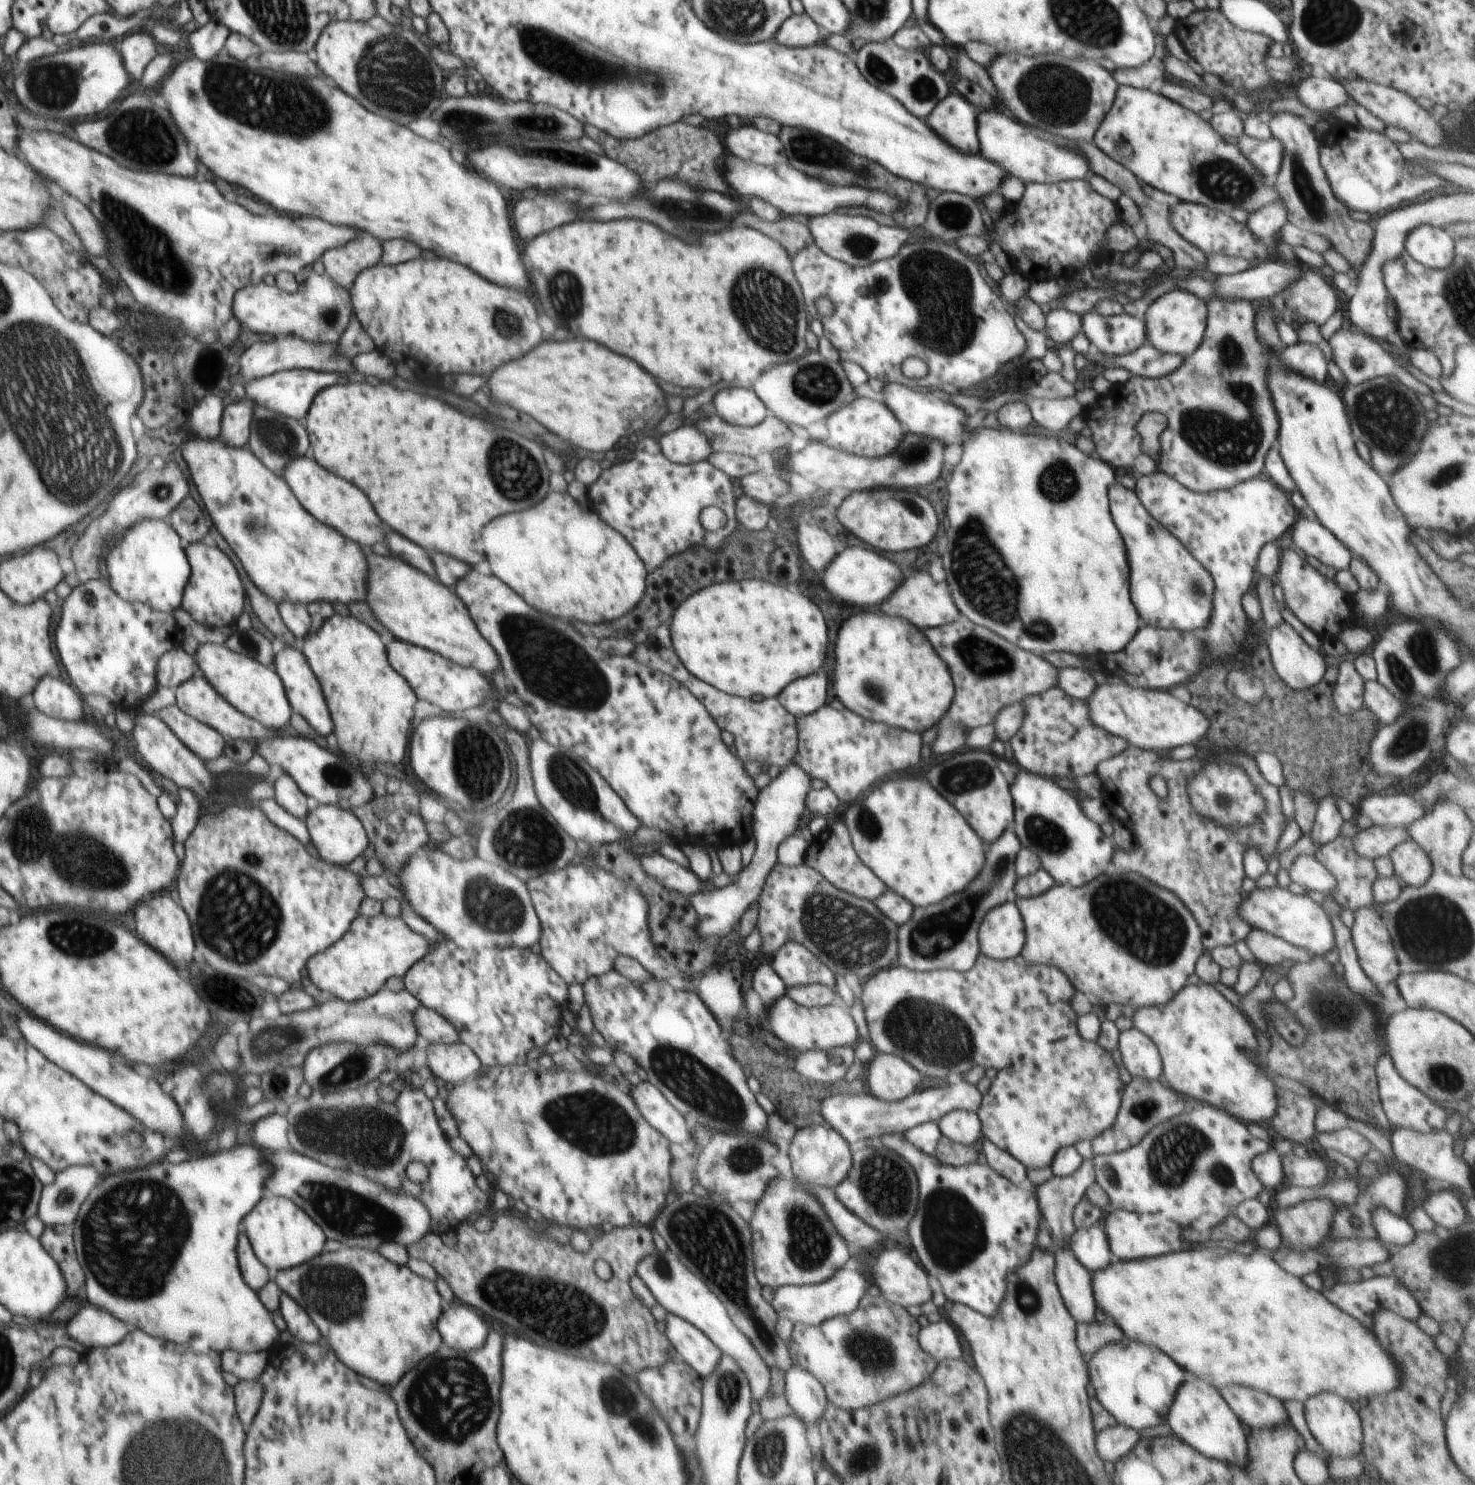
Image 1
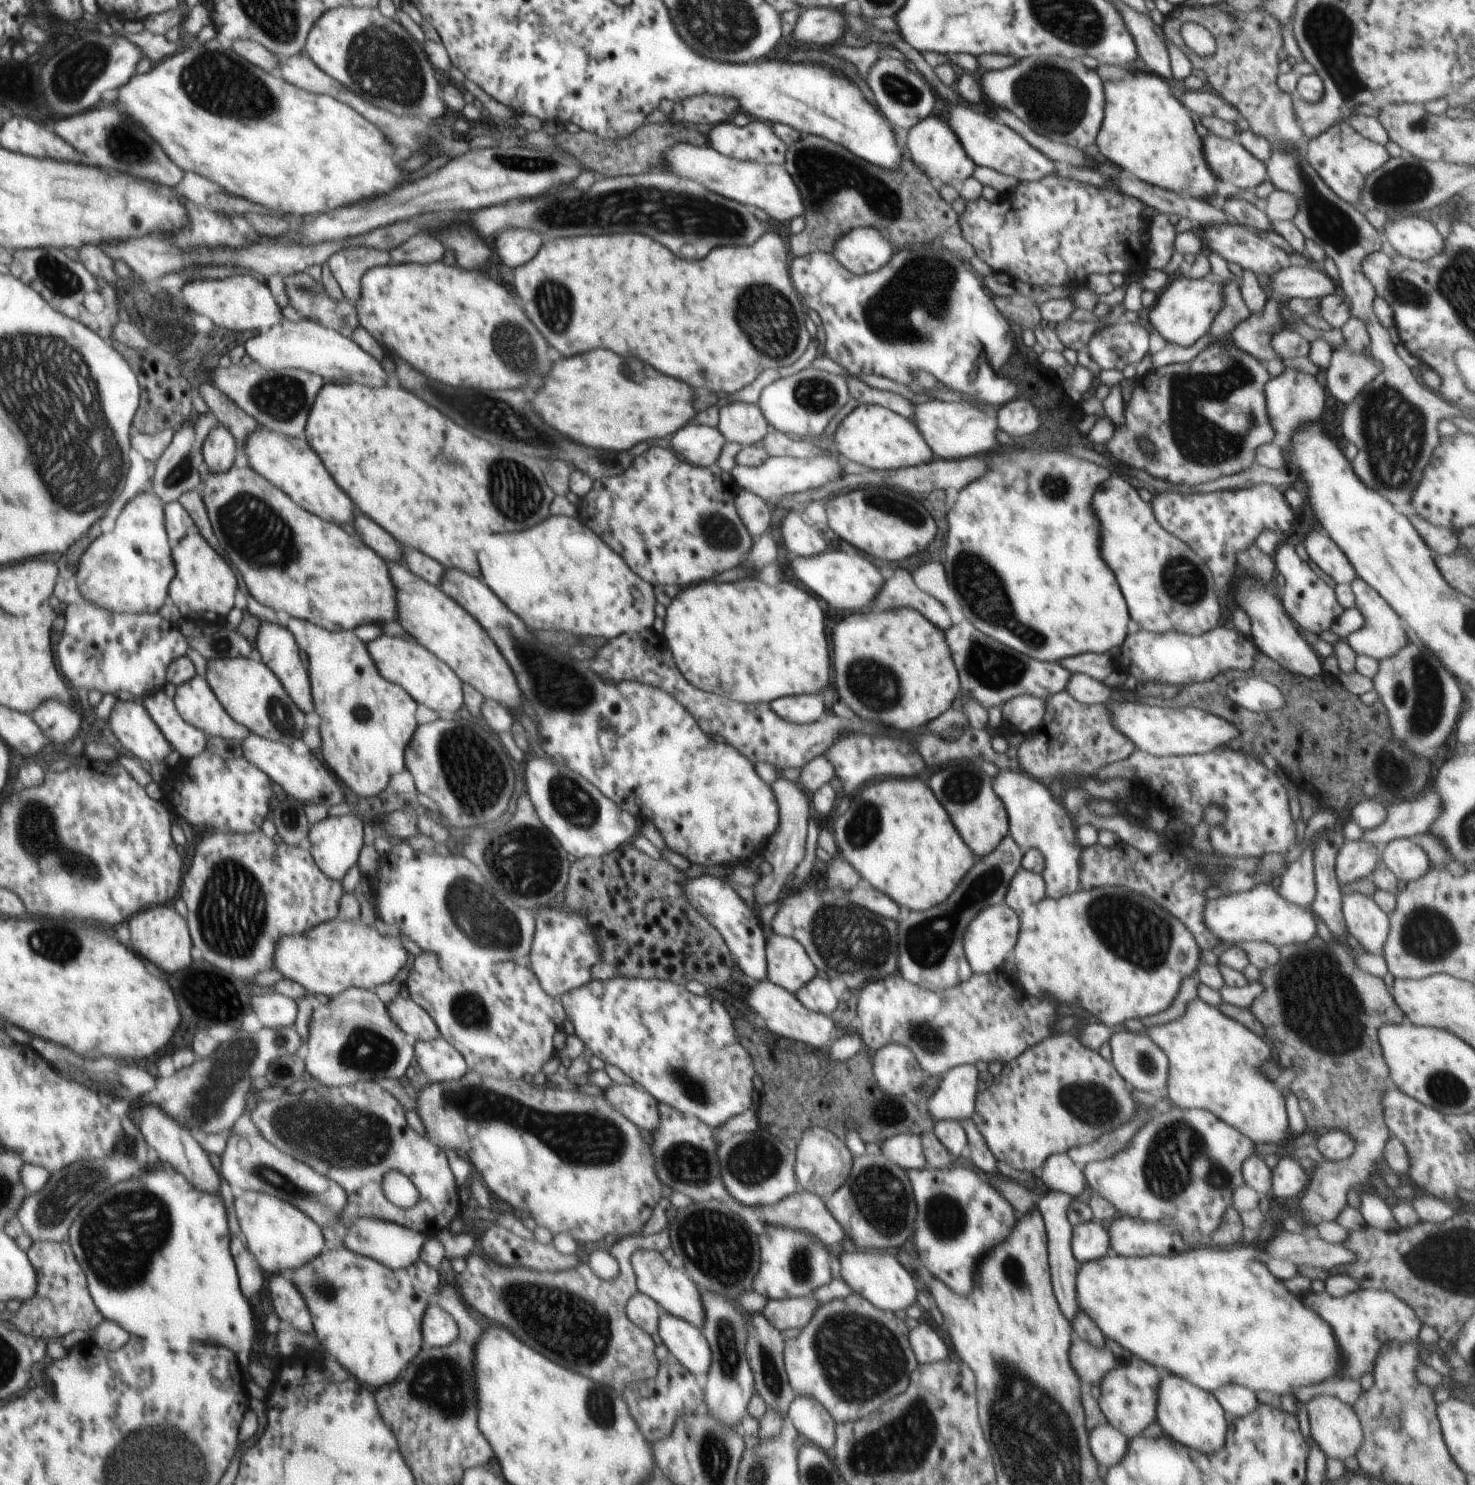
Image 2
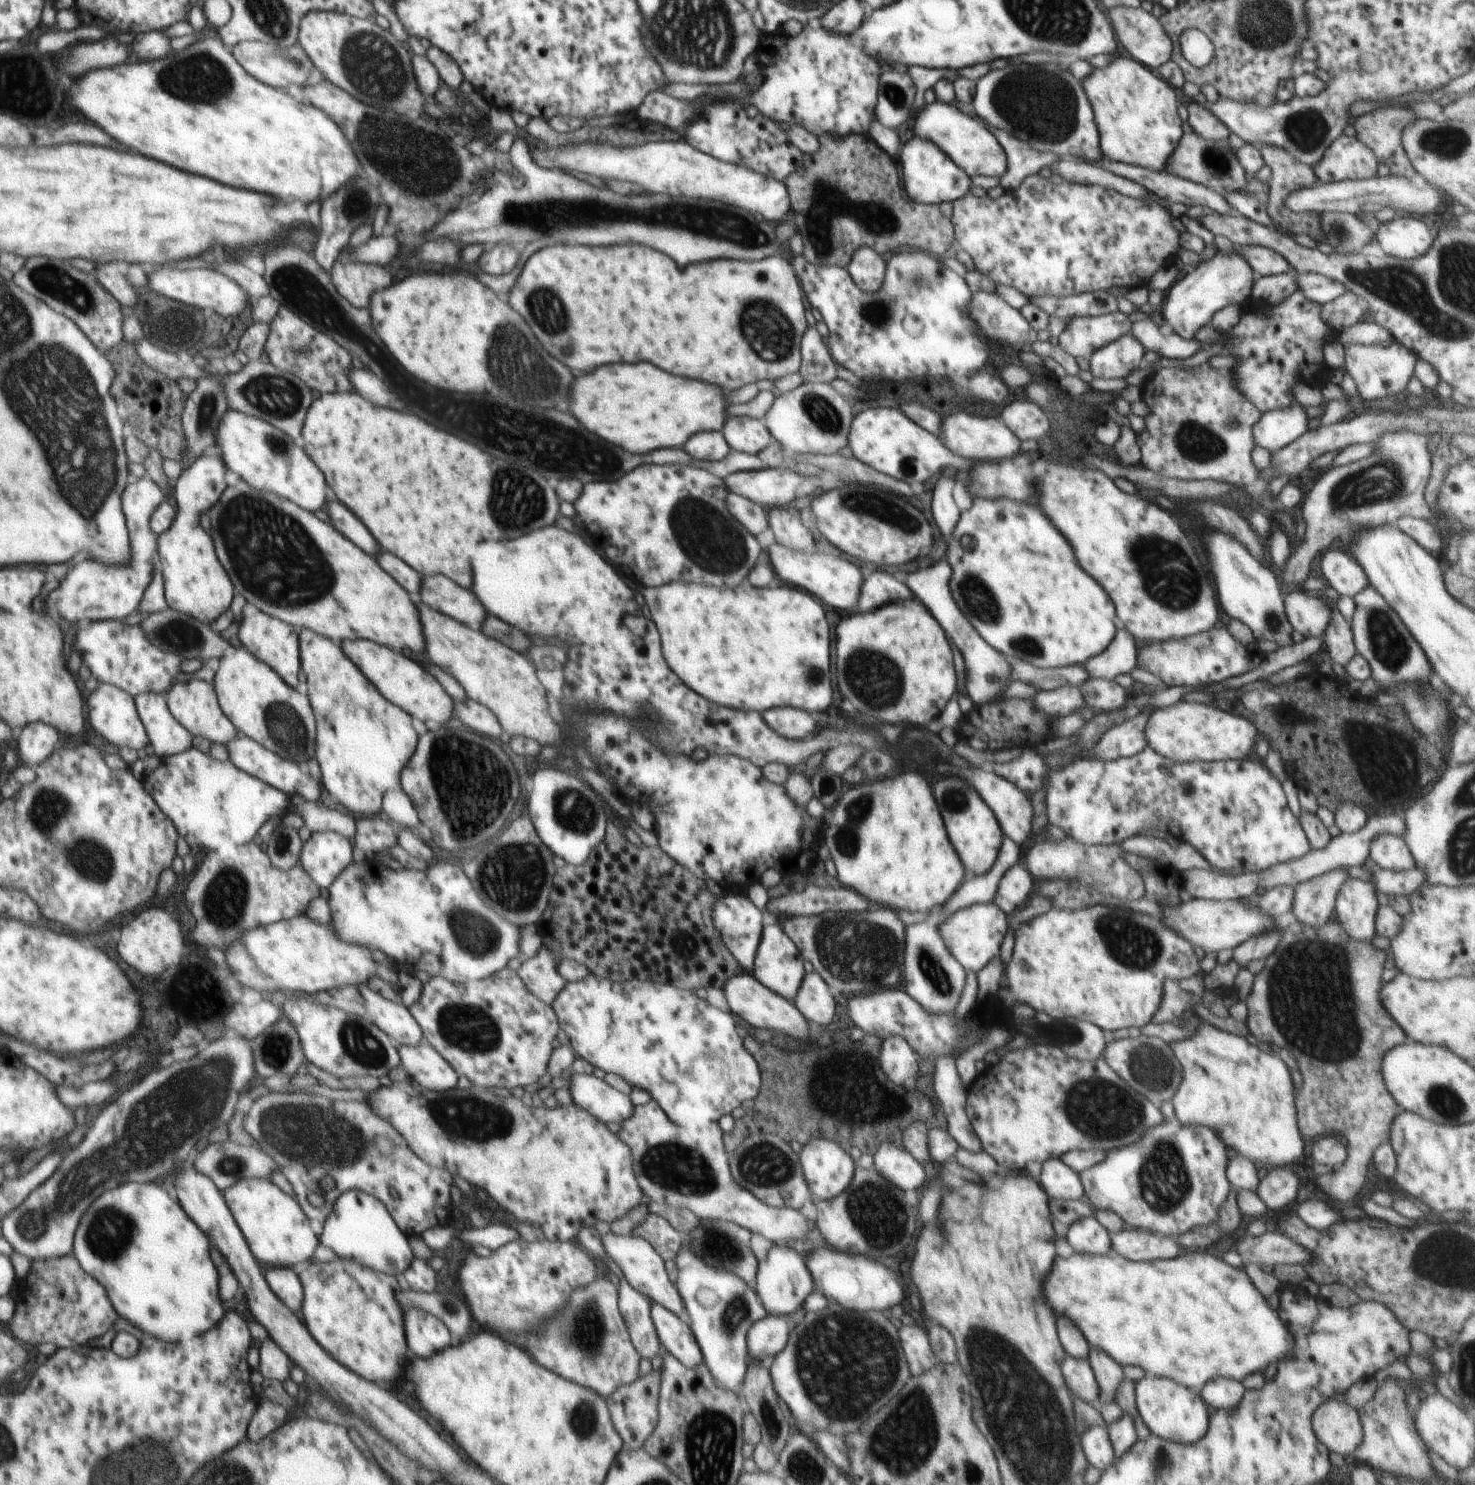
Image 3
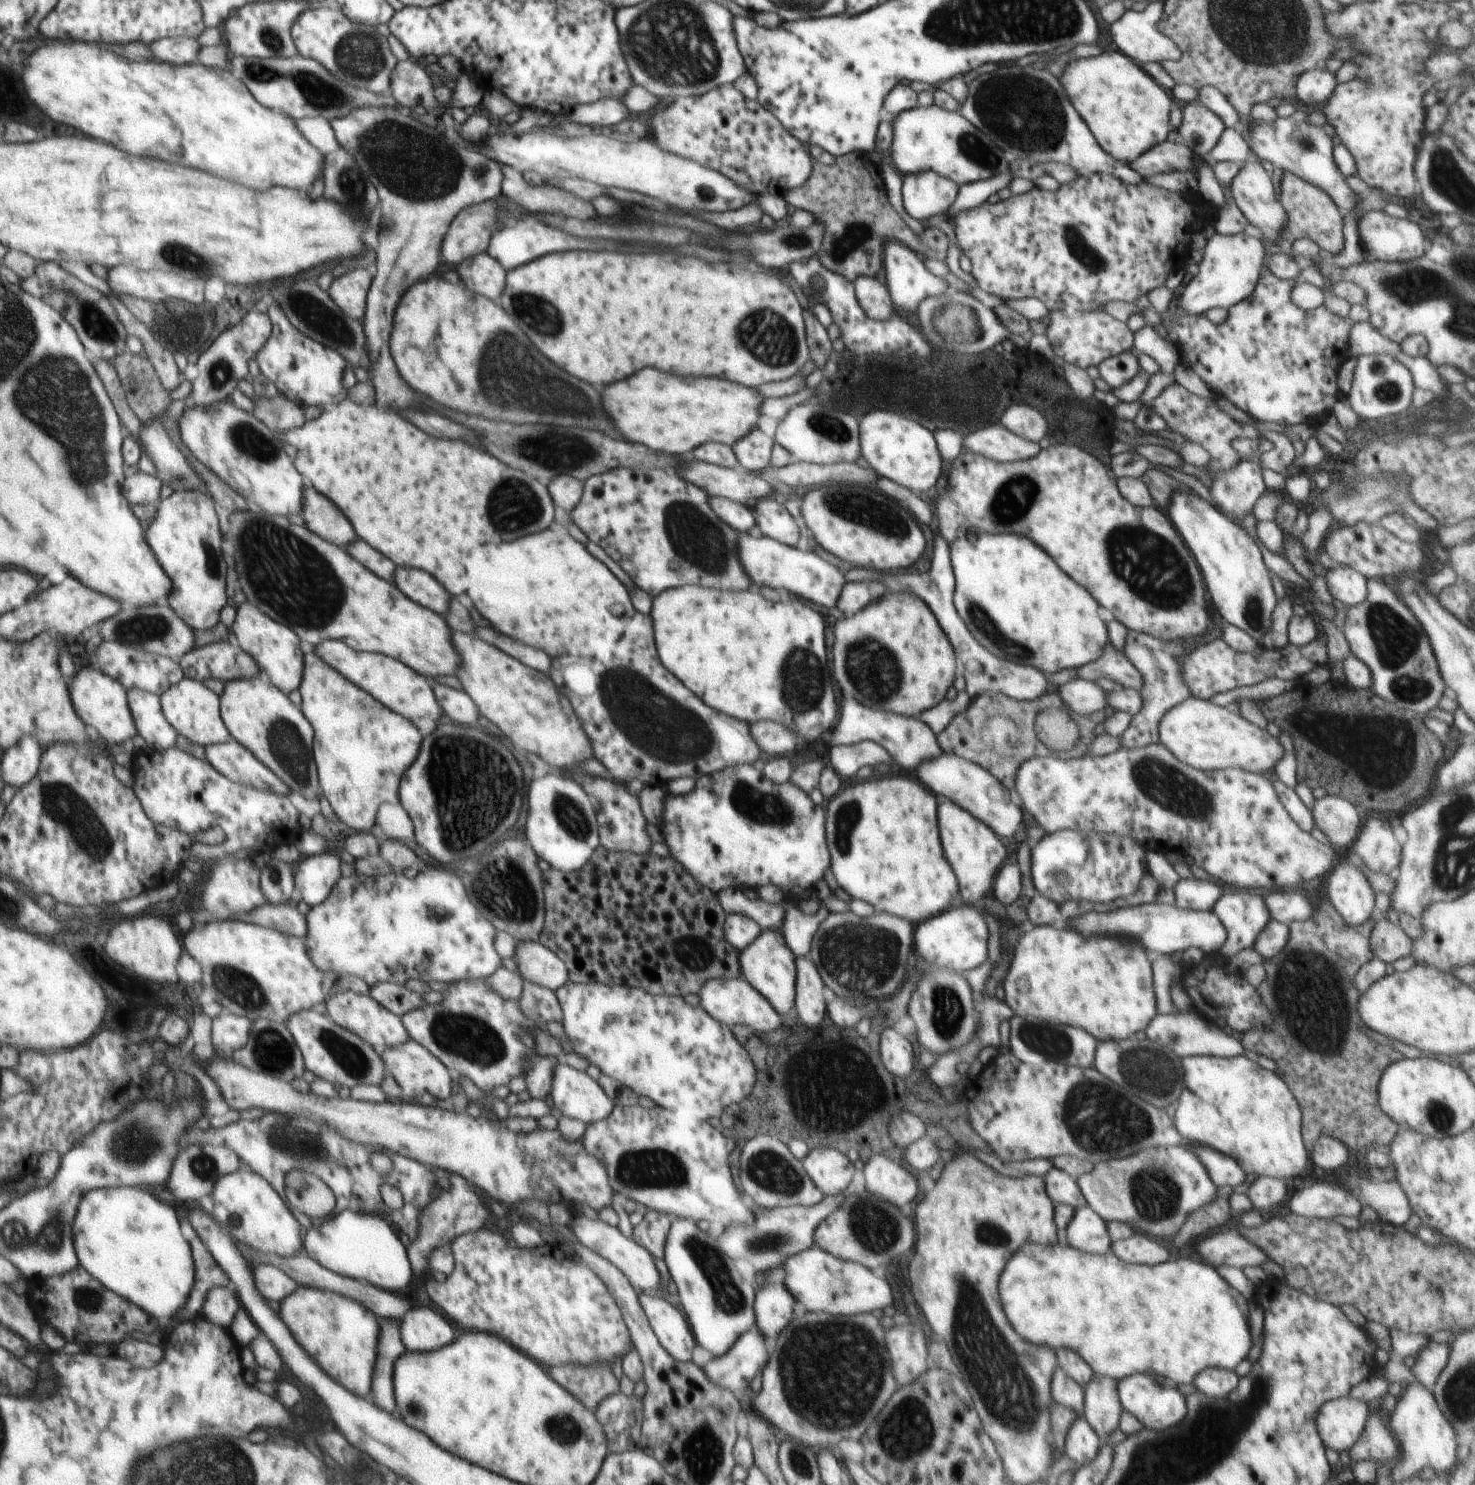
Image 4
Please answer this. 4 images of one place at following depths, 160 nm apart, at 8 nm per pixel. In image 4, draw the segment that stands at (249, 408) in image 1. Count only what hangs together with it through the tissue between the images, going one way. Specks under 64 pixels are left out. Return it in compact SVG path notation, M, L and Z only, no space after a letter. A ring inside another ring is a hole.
M175 489L168 498L162 499L156 519L145 528L145 538L153 549L160 566L173 582L173 590L166 599L169 606L194 630L204 630L216 626L226 598L226 562L222 556L222 536L218 528L218 519L214 509L214 499L206 490Z

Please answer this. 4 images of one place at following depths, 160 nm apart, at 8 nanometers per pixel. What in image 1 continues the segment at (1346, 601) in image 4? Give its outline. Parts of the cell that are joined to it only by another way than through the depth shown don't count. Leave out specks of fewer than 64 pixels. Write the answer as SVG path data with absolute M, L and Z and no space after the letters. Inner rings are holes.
M1298 516L1293 526L1294 544L1302 548L1307 556L1331 566L1337 572L1349 570L1352 555L1349 548L1332 534L1318 520L1309 520Z

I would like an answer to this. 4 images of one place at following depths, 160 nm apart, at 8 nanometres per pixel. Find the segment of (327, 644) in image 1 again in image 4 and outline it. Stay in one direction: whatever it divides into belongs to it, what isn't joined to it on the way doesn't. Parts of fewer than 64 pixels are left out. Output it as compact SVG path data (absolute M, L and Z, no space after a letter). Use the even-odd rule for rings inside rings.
M308 650L303 656L303 675L297 688L302 697L301 711L314 731L312 754L318 766L318 780L326 800L341 822L350 830L375 831L375 820L382 803L398 802L400 778L418 756L422 735L406 716L390 710L374 700L365 690L344 678L337 670Z

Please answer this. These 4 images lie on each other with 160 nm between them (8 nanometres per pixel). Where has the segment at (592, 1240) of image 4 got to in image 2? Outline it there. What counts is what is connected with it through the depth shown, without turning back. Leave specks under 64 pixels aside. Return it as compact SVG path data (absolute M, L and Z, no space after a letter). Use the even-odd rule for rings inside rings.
M636 1249L630 1258L636 1275L638 1292L653 1298L667 1313L702 1328L705 1319L705 1307L701 1301L701 1292L687 1273L684 1274L670 1267L670 1263L659 1252L652 1249Z

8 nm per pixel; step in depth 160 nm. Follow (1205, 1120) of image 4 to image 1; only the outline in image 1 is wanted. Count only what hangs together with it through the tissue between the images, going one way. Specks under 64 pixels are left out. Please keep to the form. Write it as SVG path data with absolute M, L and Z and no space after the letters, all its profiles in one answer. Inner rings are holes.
M1202 982L1198 986L1187 983L1166 1005L1140 1008L1136 1010L1132 1020L1133 1027L1154 1042L1163 1063L1162 1080L1178 1095L1208 1102L1246 1124L1250 1122L1265 1126L1274 1118L1278 1088L1263 1076L1263 1070L1255 1063L1259 1048L1255 1031L1238 1008L1214 988L1214 984Z

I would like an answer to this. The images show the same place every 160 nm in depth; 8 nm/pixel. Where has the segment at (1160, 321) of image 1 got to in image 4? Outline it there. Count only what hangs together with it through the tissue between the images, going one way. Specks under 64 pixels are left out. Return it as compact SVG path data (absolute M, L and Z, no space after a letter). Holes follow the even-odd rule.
M1243 232L1228 236L1215 233L1207 240L1202 254L1199 272L1190 280L1179 302L1180 307L1191 315L1202 315L1220 306L1228 310L1252 296L1268 256L1262 240Z

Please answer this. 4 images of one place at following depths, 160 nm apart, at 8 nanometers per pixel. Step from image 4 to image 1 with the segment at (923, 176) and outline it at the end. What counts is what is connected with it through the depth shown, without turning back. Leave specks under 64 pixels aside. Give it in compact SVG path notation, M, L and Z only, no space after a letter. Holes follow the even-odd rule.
M951 92L936 106L926 118L930 122L930 128L940 138L946 138L950 146L954 146L957 152L970 155L978 154L978 138L976 138L976 112L977 108L970 105L960 94Z

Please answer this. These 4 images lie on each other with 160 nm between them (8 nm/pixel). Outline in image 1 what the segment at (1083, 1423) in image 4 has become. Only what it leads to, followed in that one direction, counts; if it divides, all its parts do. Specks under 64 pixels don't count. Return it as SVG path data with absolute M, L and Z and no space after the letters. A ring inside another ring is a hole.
M1115 1425L1097 1432L1096 1451L1102 1460L1116 1463L1121 1457L1127 1456L1141 1438L1135 1429Z

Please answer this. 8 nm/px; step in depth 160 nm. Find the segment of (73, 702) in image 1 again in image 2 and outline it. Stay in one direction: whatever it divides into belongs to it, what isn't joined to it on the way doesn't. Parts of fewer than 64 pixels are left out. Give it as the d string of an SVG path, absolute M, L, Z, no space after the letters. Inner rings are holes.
M47 700L33 710L31 715L54 746L74 739L80 731L81 718L74 712L70 703Z

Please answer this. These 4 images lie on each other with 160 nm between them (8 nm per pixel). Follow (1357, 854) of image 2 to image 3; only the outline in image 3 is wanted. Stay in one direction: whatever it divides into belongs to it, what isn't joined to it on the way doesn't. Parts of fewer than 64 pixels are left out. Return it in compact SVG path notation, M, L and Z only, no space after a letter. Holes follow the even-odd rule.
M1345 867L1334 869L1293 888L1291 911L1305 925L1322 927L1332 916L1342 883L1350 877Z

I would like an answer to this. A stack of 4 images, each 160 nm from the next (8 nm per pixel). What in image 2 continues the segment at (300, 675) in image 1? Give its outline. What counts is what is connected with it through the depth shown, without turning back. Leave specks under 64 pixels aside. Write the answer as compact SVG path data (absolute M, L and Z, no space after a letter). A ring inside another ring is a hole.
M262 621L260 623L256 636L256 653L261 661L266 663L266 666L270 667L270 670L278 677L283 689L286 690L294 704L306 714L314 708L314 703L311 695L309 674L306 666L302 664L300 649L294 635L286 627L282 627L275 622Z

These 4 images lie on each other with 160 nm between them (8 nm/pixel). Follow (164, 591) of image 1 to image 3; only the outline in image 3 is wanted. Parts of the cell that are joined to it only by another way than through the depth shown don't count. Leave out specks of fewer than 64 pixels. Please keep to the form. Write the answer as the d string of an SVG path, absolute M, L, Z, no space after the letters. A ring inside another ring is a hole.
M147 476L126 486L122 502L132 539L131 560L126 565L122 565L102 562L90 556L90 560L80 562L72 572L68 572L66 578L59 582L58 588L47 595L46 610L54 608L66 622L86 620L86 623L108 619L120 621L137 610L145 588L152 578L153 560L158 556L158 538L150 530L150 515L164 499L162 488Z

